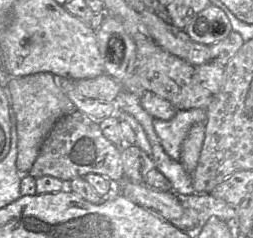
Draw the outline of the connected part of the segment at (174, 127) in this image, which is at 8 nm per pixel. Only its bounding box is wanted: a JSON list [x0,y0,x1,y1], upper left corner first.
[153,108,206,161]

